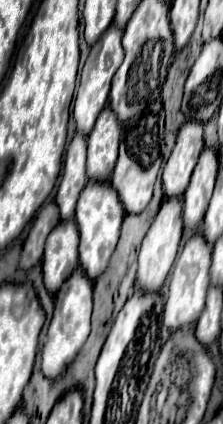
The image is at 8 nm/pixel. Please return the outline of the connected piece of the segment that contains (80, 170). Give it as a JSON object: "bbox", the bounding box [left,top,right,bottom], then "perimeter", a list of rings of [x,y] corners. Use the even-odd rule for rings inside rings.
{"bbox":[56,133,88,221],"perimeter":[[[76,133],[72,143],[68,145],[62,179],[60,179],[58,193],[56,193],[56,205],[60,207],[62,221],[68,221],[74,217],[78,197],[80,197],[82,189],[86,187],[86,183],[88,183],[88,177],[86,177],[86,137],[82,133]]]}

